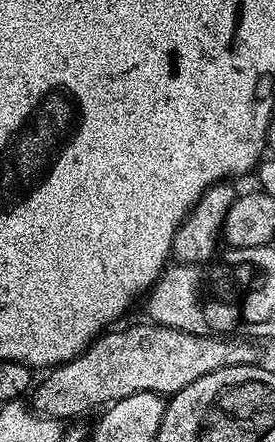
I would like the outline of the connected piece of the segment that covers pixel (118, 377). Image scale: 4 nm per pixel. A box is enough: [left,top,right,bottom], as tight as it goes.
[33,325,259,420]

